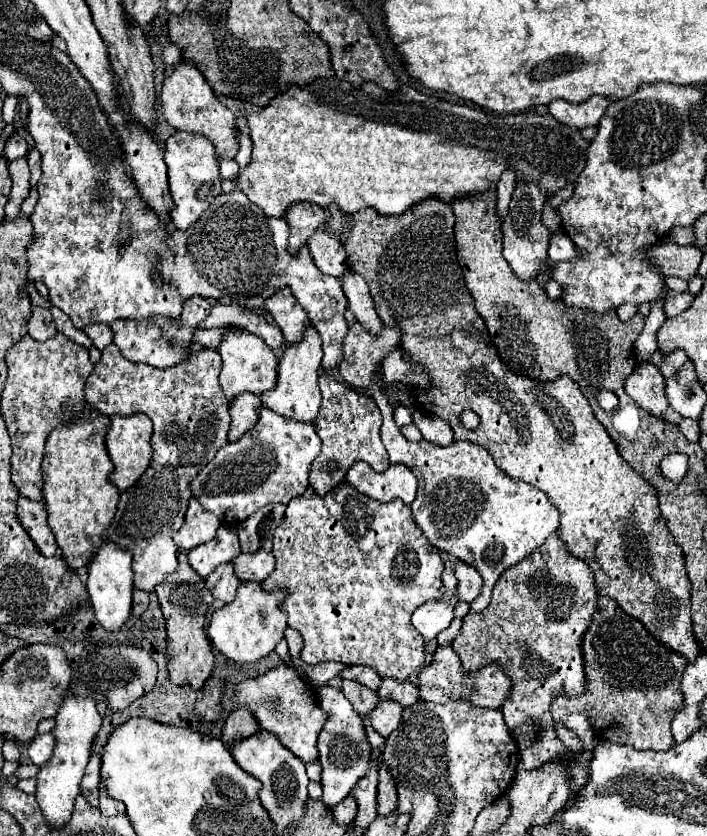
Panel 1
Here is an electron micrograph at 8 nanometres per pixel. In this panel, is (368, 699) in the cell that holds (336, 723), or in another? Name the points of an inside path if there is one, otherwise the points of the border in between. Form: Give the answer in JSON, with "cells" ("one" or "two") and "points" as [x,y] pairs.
{"cells":"two","points":[[341,689],[342,693],[348,698],[348,701],[351,701],[354,711],[359,716],[362,717]]}

